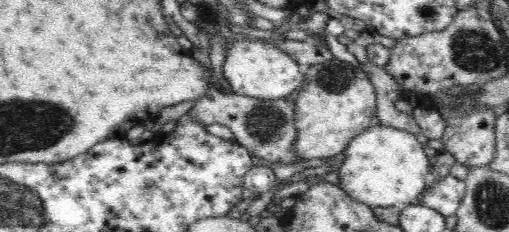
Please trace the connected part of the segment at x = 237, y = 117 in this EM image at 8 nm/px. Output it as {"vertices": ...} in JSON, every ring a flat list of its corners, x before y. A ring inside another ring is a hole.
{"vertices":[[212,84,209,85,207,94,191,107,188,115,192,115,195,121,205,126,212,123,226,125,234,133,234,141,247,148,251,155,266,159,270,163,297,163,305,159,299,159,292,146,296,138,294,107,294,101,288,101,286,98,263,101,235,92,221,94]]}

